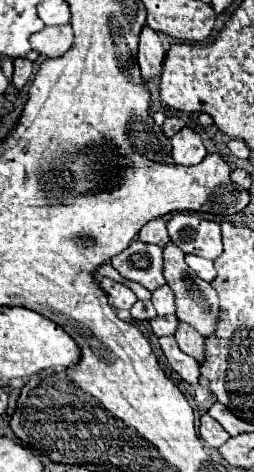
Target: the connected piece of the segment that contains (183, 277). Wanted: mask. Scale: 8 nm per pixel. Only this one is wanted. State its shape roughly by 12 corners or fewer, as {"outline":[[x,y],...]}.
{"outline":[[173,242],[165,246],[165,280],[179,322],[213,336],[219,298],[197,278]]}

